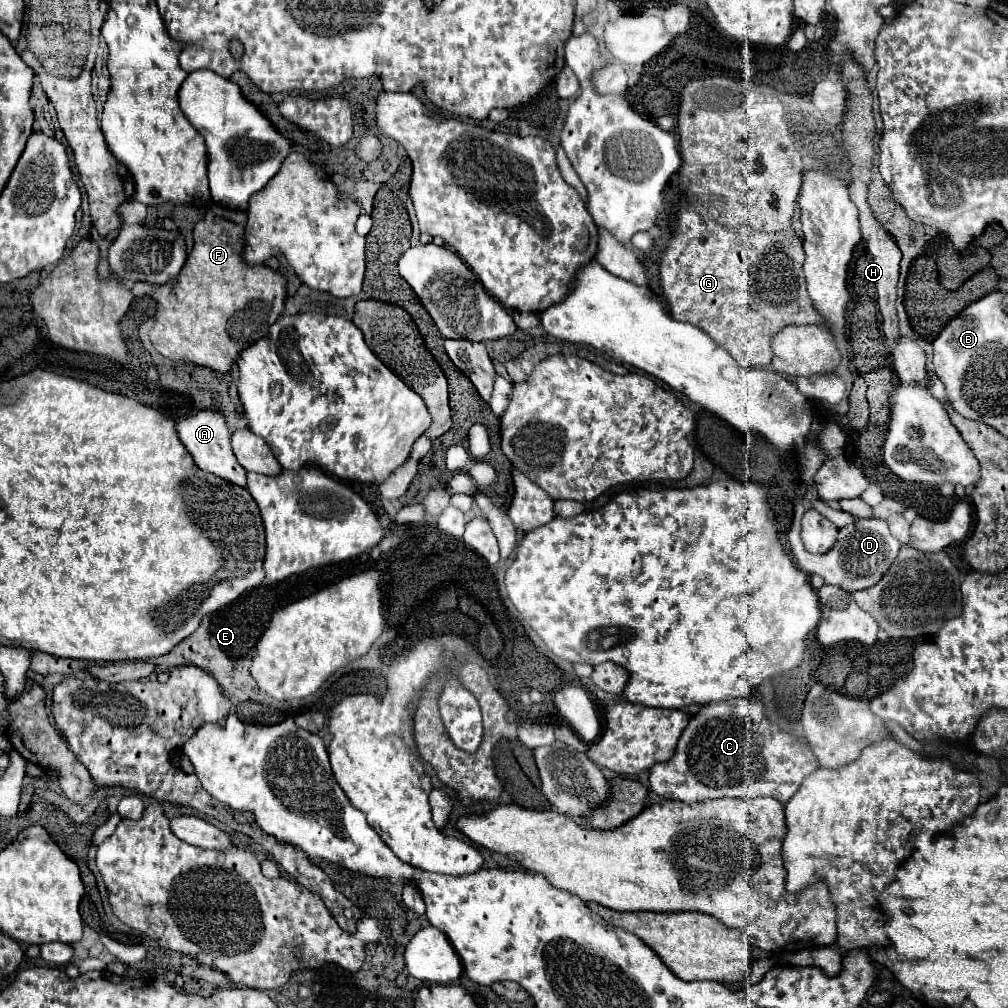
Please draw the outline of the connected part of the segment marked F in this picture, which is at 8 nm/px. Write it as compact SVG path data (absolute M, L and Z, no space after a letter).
M212 203L204 219L196 223L194 227L194 249L188 255L186 265L182 267L182 273L178 273L178 277L174 277L174 281L168 281L166 285L136 283L132 287L132 293L136 297L150 295L158 303L158 309L154 315L156 323L150 331L150 341L160 355L172 361L208 367L218 373L228 373L238 353L248 349L262 335L268 335L270 325L274 325L276 319L280 317L284 309L284 299L286 299L286 281L282 277L282 285L280 285L280 273L272 271L270 267L264 267L264 265L250 267L242 263L240 251L242 251L244 225L246 225L244 211L232 211L218 203Z

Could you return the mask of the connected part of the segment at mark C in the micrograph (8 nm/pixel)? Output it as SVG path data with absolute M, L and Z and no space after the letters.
M760 695L702 705L678 737L674 757L650 767L650 791L682 803L720 797L774 797L788 803L798 785L818 769L818 759L796 735L782 731L764 713Z

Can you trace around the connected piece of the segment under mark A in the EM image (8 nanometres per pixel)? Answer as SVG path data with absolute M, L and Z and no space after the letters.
M200 409L194 415L180 419L176 429L178 429L180 441L190 451L190 455L194 457L196 465L202 471L214 473L214 475L218 475L218 477L222 477L222 479L226 479L230 483L246 487L246 471L238 465L236 457L232 453L232 447L230 447L230 429L228 429L228 423L226 423L226 419L224 419L224 415L220 411Z

